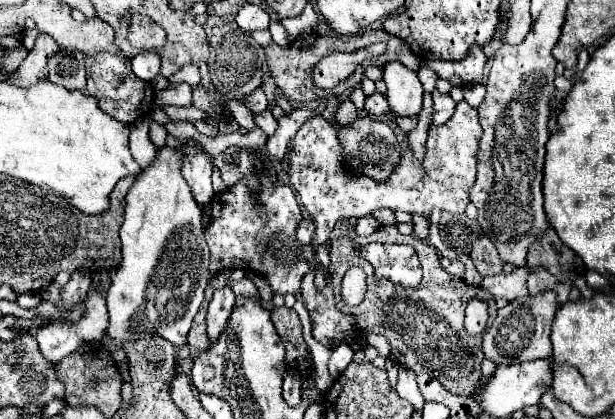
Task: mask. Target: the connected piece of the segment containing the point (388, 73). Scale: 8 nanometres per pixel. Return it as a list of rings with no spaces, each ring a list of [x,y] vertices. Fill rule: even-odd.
[[[387,63],[383,69],[383,79],[387,83],[385,95],[393,115],[407,117],[421,111],[423,85],[415,71],[407,69],[403,63]]]

